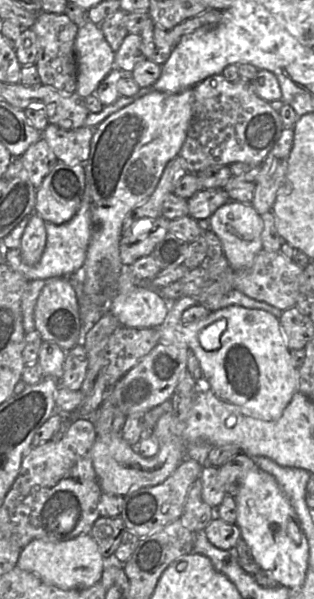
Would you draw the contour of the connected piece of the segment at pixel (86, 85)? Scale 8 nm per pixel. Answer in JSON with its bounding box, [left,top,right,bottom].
[75,20,115,99]

